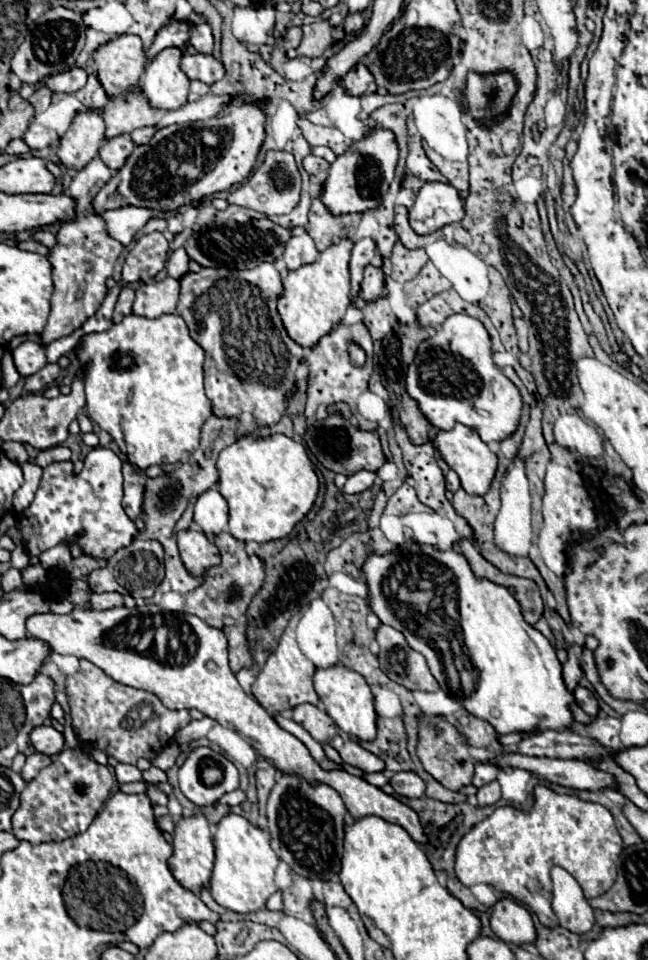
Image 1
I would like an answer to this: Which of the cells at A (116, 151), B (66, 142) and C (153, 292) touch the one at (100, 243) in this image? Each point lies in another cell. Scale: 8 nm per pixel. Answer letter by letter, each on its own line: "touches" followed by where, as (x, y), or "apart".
A: touches (104, 163)
B: touches (85, 166)
C: apart

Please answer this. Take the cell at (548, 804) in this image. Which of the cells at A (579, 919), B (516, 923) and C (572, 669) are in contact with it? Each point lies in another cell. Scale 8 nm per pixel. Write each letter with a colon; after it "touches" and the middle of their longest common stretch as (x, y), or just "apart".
A: touches (552, 888)
B: touches (517, 901)
C: apart

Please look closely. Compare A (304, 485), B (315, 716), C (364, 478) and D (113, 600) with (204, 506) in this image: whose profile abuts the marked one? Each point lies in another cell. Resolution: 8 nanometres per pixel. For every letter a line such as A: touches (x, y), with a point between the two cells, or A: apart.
A: touches (228, 508)
B: apart
C: apart
D: apart

